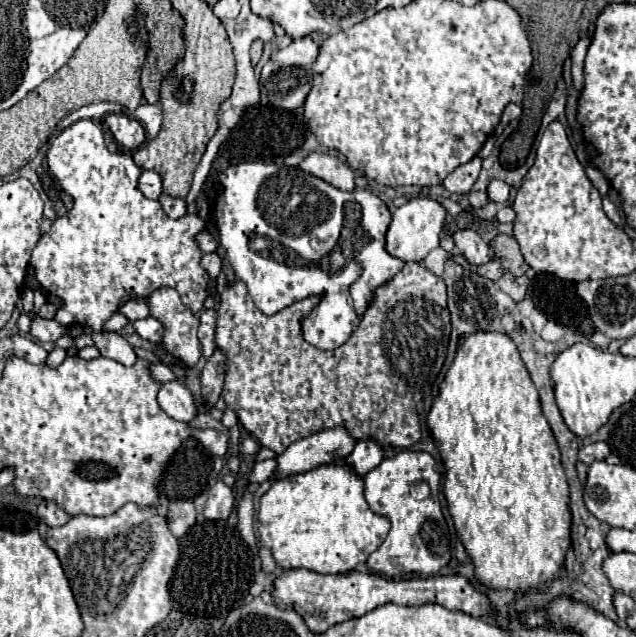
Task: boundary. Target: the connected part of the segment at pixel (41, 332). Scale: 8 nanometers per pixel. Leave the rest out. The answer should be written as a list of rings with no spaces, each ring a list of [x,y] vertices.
[[[33,314],[29,334],[35,336],[37,340],[41,340],[41,342],[47,342],[47,340],[57,340],[59,336],[63,336],[63,334],[65,334],[65,328],[61,328],[61,326],[59,326],[57,322],[53,322],[53,320],[45,320],[45,318]]]

